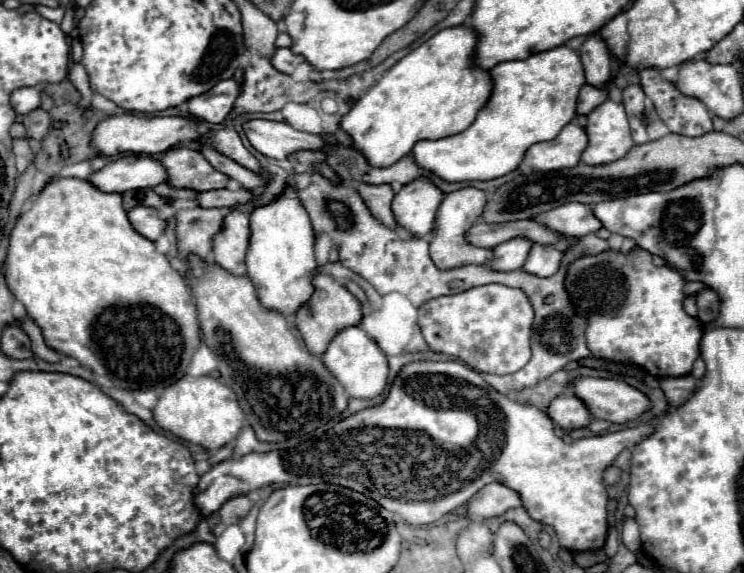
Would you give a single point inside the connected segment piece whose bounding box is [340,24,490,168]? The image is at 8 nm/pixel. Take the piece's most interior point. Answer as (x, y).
(437, 90)

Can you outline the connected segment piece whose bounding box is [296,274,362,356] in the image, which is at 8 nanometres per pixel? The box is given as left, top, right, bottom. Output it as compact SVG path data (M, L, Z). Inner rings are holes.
M316 274L312 278L314 282L314 296L298 310L296 314L296 324L298 330L302 332L302 338L306 342L306 348L310 350L310 354L314 356L322 356L326 352L326 346L332 342L332 338L350 328L350 326L358 326L362 322L362 304L342 286L338 284L334 278L326 276L326 274Z

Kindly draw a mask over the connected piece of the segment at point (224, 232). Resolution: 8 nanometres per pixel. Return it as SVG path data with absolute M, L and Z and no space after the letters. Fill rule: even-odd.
M232 210L226 220L224 228L214 236L214 250L212 258L218 266L234 276L246 274L246 250L250 244L250 218L238 210Z

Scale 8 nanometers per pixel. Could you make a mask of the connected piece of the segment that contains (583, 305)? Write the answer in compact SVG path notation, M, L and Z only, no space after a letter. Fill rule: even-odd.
M636 248L632 254L620 254L614 250L584 256L570 264L566 276L566 288L572 298L576 298L576 310L588 316L586 342L596 358L606 358L612 362L632 362L646 368L652 376L684 376L692 370L694 360L700 356L702 326L696 318L690 318L684 308L684 278L668 266L656 268L652 264L650 252Z

